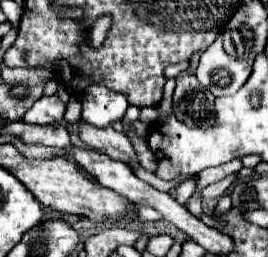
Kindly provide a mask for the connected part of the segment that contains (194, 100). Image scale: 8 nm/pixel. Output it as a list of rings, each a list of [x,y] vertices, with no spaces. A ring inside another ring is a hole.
[[[180,72],[176,76],[174,90],[174,114],[184,124],[208,128],[214,124],[214,96],[202,88],[192,72]]]

